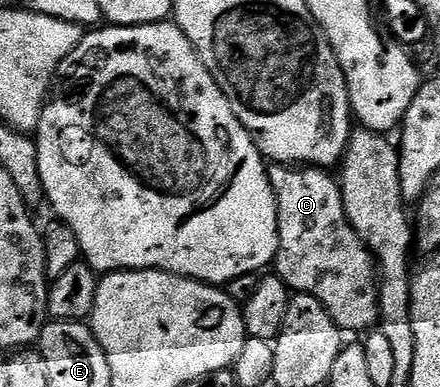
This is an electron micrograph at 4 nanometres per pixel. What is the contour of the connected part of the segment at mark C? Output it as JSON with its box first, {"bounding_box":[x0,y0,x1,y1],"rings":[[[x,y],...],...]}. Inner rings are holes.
{"bounding_box":[267,163,379,334],"rings":[[[276,163],[270,164],[267,172],[277,200],[279,247],[275,262],[276,276],[284,279],[293,293],[306,293],[319,299],[327,315],[331,315],[331,319],[342,331],[349,332],[350,329],[353,333],[364,334],[372,330],[379,321],[377,262],[373,260],[373,253],[366,247],[365,241],[359,239],[359,235],[355,235],[347,219],[338,178],[332,172],[316,167],[290,167]]]}

